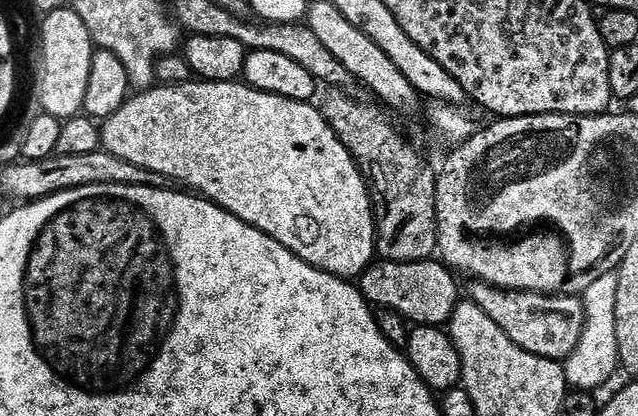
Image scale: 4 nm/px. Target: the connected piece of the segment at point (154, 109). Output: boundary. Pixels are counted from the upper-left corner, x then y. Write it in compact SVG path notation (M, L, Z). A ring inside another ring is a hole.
M190 79L172 85L154 84L152 87L142 88L137 94L130 96L115 111L115 115L104 118L100 126L100 148L104 152L118 157L120 161L131 163L135 167L143 167L151 171L158 178L170 177L178 186L200 195L206 201L227 210L231 215L247 223L252 229L266 233L273 241L277 241L284 249L294 253L300 261L307 262L311 267L323 270L332 277L342 279L357 279L369 268L375 257L375 221L370 213L371 198L365 179L353 162L353 157L345 150L340 140L330 132L320 110L304 101L292 101L286 97L263 93L253 89L250 85L235 81L203 81Z

